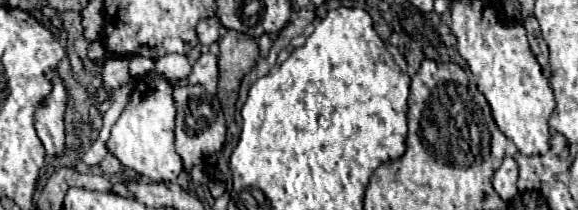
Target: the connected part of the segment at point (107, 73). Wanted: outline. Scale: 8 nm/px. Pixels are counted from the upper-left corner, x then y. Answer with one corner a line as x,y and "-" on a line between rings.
109,59
103,67
103,81
105,89
115,91
119,85
129,81
129,63
131,59

